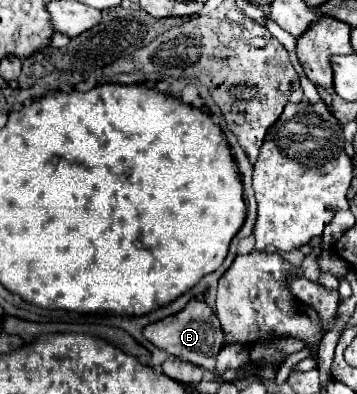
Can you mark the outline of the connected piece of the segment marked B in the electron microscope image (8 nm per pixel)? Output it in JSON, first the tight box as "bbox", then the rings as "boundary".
{"bbox":[144,298,224,370],"boundary":[[[194,298],[178,314],[172,314],[154,324],[148,324],[144,328],[144,338],[148,342],[152,342],[156,348],[164,350],[166,354],[172,354],[172,356],[192,362],[192,364],[198,364],[206,370],[212,370],[216,356],[224,342],[224,332],[220,328],[220,322],[218,322],[218,316],[214,314],[214,310],[210,310],[210,306],[206,302],[200,302]]]}

